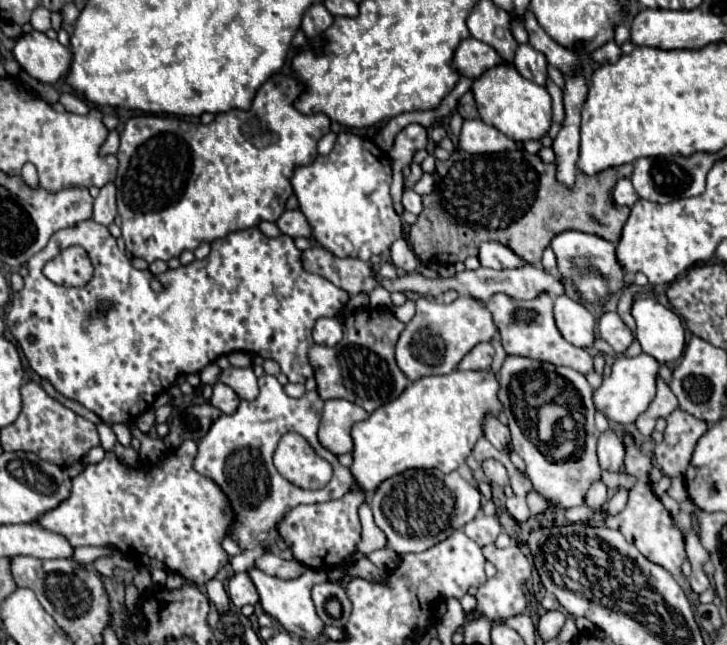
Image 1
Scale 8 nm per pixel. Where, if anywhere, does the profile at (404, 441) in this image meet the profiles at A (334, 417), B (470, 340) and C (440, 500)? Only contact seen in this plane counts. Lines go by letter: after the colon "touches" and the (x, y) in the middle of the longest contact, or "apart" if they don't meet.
A: touches (351, 430)
B: touches (432, 375)
C: touches (414, 468)

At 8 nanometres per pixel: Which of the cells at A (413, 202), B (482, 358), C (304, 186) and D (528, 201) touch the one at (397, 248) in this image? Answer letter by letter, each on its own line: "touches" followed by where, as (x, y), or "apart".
A: apart
B: apart
C: touches (393, 242)
D: touches (412, 249)

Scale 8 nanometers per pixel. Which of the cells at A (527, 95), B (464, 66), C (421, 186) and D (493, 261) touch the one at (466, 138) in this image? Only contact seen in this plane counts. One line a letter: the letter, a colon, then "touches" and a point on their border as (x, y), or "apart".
A: touches (498, 130)
B: apart
C: apart
D: apart

